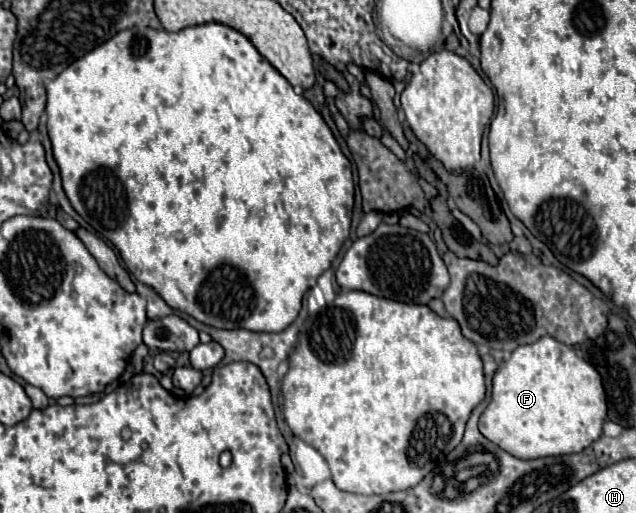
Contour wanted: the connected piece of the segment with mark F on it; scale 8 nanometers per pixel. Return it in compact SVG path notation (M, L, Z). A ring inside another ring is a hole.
M541 337L535 343L521 345L513 355L503 361L493 377L491 403L479 419L479 431L503 451L517 459L539 459L549 455L567 455L587 449L595 439L603 435L607 419L607 399L601 375L585 359L577 357L571 347L555 341L553 337Z

